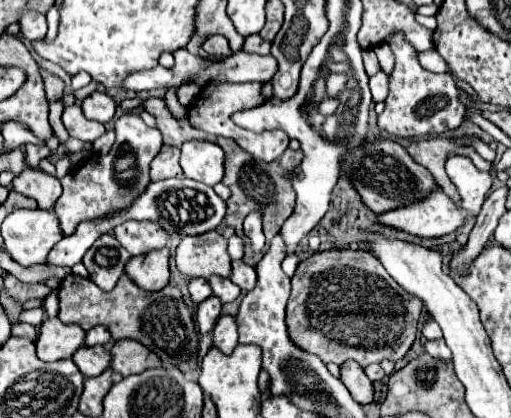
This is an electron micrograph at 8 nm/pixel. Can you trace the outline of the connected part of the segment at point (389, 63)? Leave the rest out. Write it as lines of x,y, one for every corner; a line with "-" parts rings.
380,45
380,47
374,47
374,53
376,53
378,61
380,61
382,71
390,73
392,67
394,67
394,53
392,53
392,49
388,45

